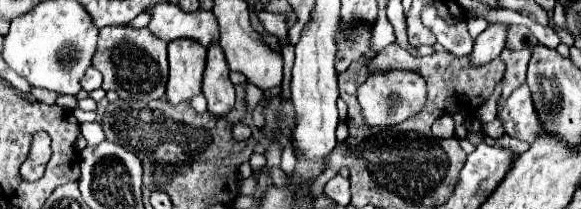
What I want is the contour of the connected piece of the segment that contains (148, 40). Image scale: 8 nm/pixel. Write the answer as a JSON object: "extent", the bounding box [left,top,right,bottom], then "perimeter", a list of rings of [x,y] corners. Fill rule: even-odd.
{"extent":[92,26,168,100],"perimeter":[[[106,26],[100,30],[96,58],[92,66],[104,76],[102,88],[118,92],[124,100],[158,100],[164,96],[168,78],[168,54],[166,42],[156,38],[148,28],[132,26]]]}

